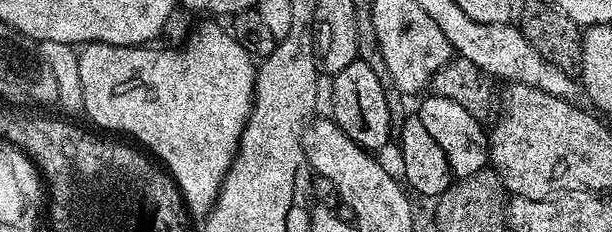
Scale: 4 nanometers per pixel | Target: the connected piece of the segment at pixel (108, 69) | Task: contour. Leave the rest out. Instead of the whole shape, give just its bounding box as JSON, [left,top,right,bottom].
[78,21,258,216]

